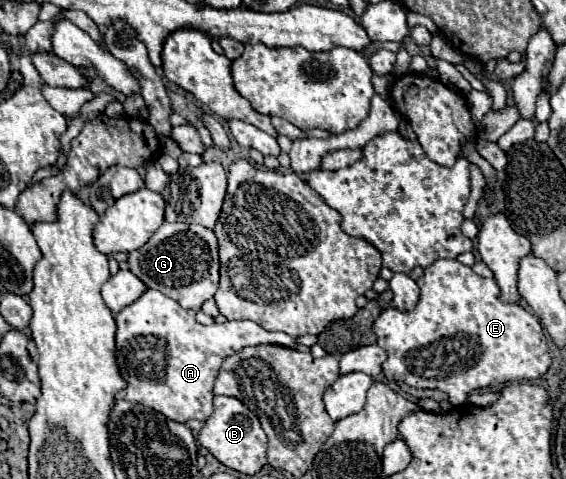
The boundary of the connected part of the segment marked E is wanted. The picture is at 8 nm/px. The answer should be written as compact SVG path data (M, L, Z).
M436 260L426 268L424 276L418 278L418 286L420 300L412 310L388 306L372 326L376 344L388 354L382 364L388 382L404 382L412 388L438 388L450 396L452 406L462 406L472 390L502 388L508 382L534 380L548 370L550 354L538 318L518 304L500 302L500 288L494 278L482 278L458 260Z

